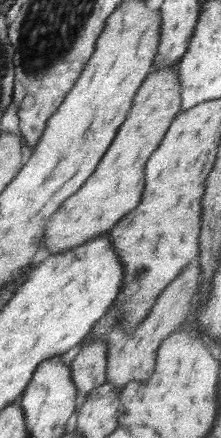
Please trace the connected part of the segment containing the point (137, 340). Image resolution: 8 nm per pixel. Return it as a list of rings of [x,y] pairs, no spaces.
[[[185,266],[181,273],[169,283],[165,291],[158,295],[153,307],[134,332],[124,334],[126,331],[117,324],[103,337],[107,354],[106,381],[113,385],[117,395],[121,395],[127,383],[137,379],[145,381],[151,377],[155,369],[159,346],[191,313],[191,297],[197,293],[199,279],[201,279],[200,270],[197,267]]]

